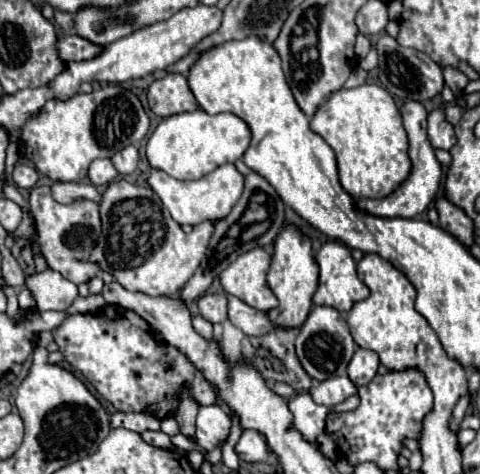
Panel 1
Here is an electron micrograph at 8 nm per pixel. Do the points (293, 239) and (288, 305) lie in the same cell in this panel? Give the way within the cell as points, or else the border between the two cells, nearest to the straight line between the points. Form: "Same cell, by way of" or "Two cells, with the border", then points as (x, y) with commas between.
Same cell, by way of (290, 272)

